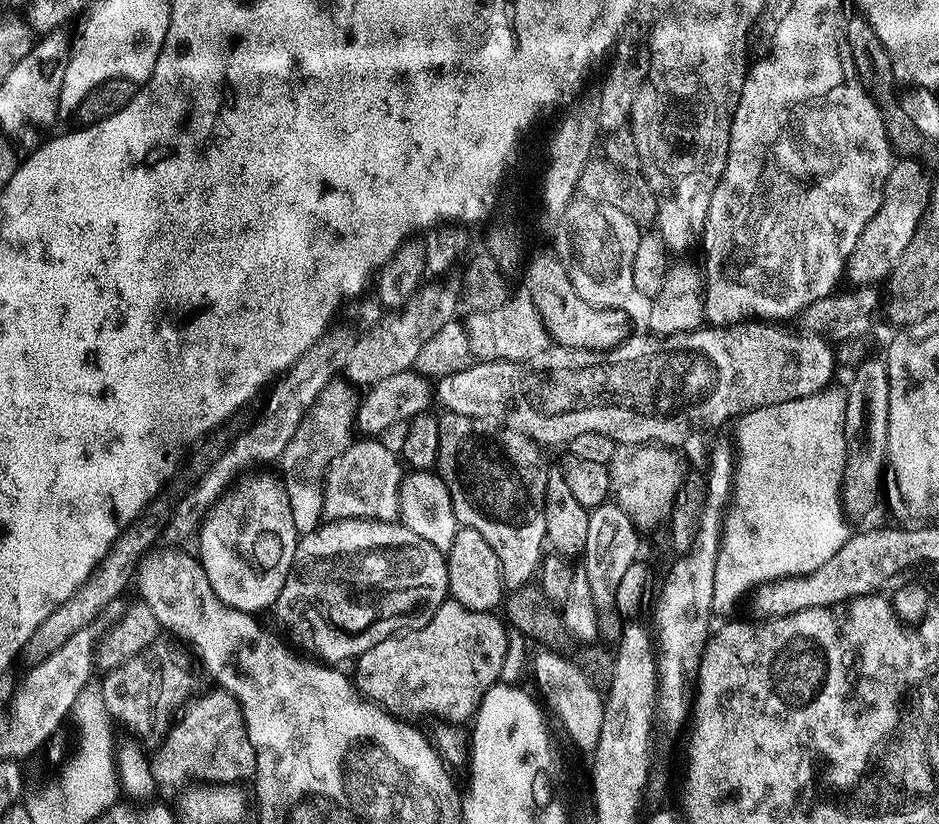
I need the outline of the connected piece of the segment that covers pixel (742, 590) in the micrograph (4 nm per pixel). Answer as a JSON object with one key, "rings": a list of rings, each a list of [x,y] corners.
{"rings":[[[827,386],[820,392],[814,392],[804,398],[794,398],[790,402],[778,402],[774,406],[762,406],[758,410],[750,410],[735,421],[736,452],[734,451],[734,475],[730,503],[727,505],[722,531],[718,562],[714,566],[714,602],[713,613],[728,612],[740,599],[747,597],[758,584],[767,580],[780,580],[784,576],[801,576],[810,570],[818,570],[822,562],[826,562],[838,549],[848,541],[850,524],[844,517],[840,504],[840,482],[843,476],[843,464],[846,462],[846,442],[843,438],[843,420],[846,414],[847,391],[843,387]]]}

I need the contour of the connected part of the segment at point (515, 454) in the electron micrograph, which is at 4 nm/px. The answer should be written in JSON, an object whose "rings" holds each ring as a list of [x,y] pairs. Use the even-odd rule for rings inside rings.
{"rings":[[[445,411],[439,417],[438,426],[438,458],[436,468],[444,480],[453,503],[454,518],[461,528],[478,530],[482,538],[490,545],[490,550],[498,554],[498,566],[502,570],[504,586],[508,592],[517,592],[525,587],[528,580],[537,575],[542,562],[540,551],[546,548],[546,514],[544,499],[546,498],[546,478],[549,465],[544,464],[541,445],[521,432],[500,430],[489,436],[480,433],[481,425],[471,420],[466,414],[454,414]]]}

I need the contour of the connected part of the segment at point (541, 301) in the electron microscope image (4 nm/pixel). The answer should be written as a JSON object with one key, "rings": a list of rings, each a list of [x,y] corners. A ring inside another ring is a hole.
{"rings":[[[541,274],[536,282],[526,287],[526,292],[532,297],[549,337],[561,348],[591,348],[594,352],[602,352],[609,348],[617,348],[630,335],[627,316],[629,313],[625,309],[595,308],[588,305],[575,292],[570,278],[563,274]]]}

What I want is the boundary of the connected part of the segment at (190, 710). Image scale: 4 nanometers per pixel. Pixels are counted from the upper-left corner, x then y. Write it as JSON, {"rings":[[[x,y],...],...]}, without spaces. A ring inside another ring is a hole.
{"rings":[[[215,690],[183,711],[183,718],[159,741],[160,749],[151,757],[157,785],[178,784],[186,774],[205,783],[239,783],[251,779],[257,768],[257,756],[245,730],[244,712],[228,692]]]}

